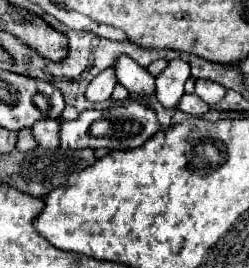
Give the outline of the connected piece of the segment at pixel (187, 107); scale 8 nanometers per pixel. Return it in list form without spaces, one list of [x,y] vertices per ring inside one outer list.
[[[185,94],[181,100],[179,100],[179,110],[183,110],[185,114],[193,114],[193,116],[203,116],[205,112],[209,112],[209,106],[199,100],[195,94]]]

